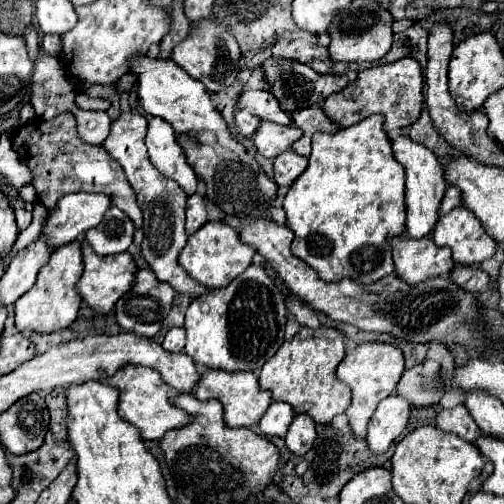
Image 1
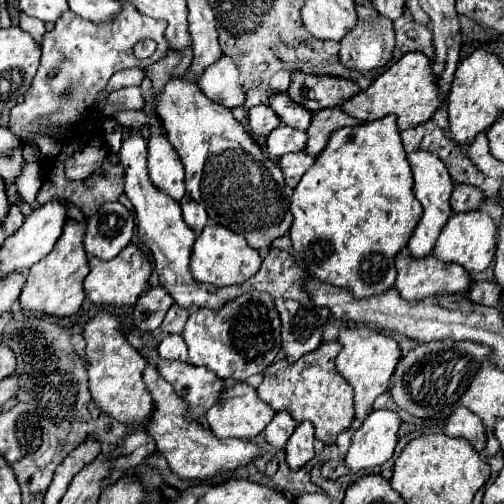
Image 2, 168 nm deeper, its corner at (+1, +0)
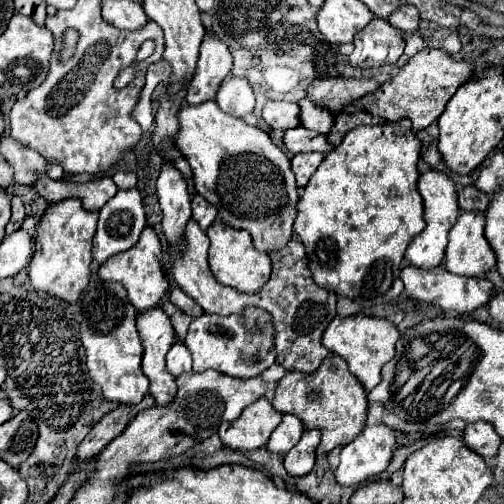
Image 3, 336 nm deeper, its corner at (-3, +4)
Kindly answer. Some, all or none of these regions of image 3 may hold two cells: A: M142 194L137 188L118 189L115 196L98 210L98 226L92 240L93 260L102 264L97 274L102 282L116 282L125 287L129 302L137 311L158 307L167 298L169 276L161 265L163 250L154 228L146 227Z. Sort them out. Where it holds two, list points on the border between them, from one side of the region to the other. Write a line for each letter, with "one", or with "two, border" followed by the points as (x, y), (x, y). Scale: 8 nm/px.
A: two, border (146, 227), (140, 232), (139, 239), (133, 246), (112, 255), (102, 265)

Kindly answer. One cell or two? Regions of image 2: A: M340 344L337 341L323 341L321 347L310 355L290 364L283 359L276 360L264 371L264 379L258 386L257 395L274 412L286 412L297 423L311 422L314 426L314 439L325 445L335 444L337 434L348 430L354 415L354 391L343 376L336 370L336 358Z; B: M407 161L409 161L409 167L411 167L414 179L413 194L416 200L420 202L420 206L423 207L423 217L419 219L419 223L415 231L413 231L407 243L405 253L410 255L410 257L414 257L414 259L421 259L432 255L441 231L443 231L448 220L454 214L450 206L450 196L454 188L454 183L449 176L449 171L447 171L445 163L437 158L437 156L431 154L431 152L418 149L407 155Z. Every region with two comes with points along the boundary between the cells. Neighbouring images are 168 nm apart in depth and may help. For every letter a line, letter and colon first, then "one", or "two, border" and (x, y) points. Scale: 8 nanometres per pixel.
A: one
B: one

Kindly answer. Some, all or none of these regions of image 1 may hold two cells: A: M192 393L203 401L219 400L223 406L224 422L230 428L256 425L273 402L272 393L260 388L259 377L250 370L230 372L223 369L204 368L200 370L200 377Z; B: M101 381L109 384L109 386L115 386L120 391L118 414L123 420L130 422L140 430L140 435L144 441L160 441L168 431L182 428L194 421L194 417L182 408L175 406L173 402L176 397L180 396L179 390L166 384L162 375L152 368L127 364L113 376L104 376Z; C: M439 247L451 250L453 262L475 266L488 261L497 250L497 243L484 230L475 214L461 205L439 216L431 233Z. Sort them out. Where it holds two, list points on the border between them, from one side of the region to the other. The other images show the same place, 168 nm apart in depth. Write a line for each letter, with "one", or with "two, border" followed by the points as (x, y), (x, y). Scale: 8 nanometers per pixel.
A: one
B: one
C: one

